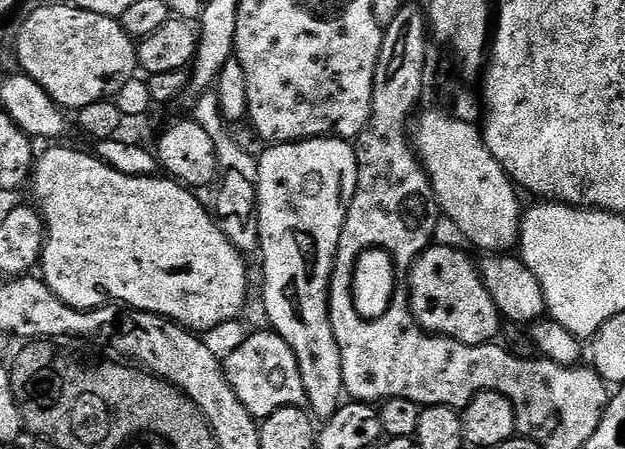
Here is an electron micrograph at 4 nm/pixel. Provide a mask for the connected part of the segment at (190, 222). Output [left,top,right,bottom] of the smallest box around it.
[32,146,247,334]

